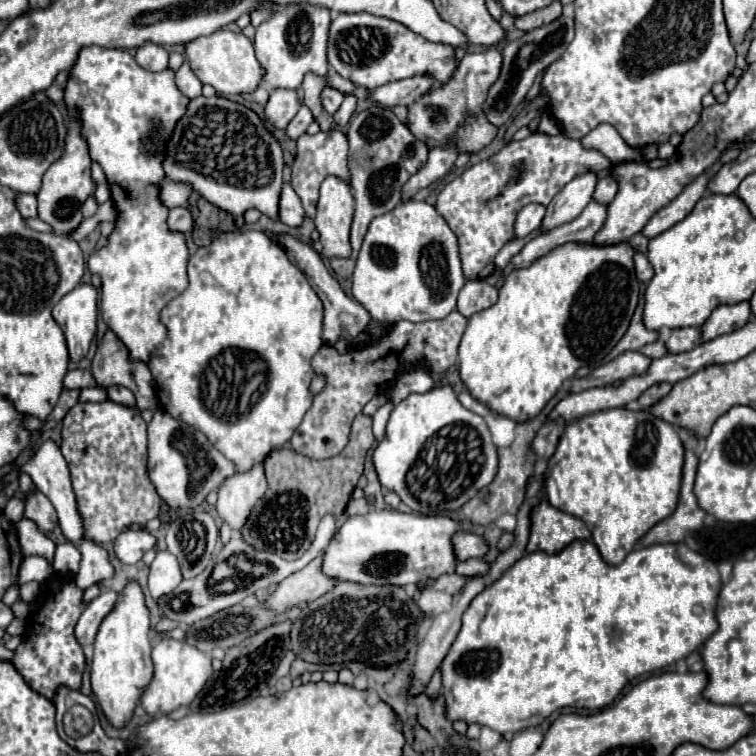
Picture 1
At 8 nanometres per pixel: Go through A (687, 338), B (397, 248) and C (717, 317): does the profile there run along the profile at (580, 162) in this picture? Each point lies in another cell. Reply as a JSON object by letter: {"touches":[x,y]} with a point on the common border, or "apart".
{"A":"apart","B":{"touches":[455,236]},"C":"apart"}

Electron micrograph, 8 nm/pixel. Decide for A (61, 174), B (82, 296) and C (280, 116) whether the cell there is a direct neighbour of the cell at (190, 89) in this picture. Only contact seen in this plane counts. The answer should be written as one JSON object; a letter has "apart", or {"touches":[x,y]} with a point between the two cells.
{"A":"apart","B":"apart","C":"apart"}

